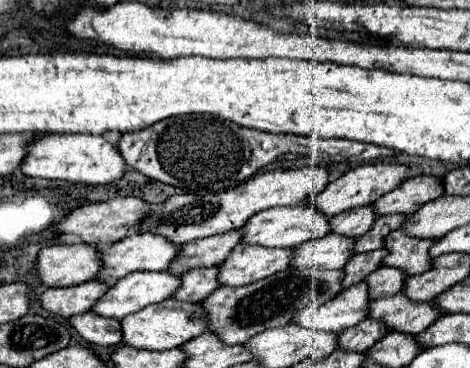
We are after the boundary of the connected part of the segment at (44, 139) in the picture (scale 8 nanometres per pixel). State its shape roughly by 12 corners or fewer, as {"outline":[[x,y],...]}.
{"outline":[[36,136],[30,178],[108,184],[126,170],[102,136]]}

